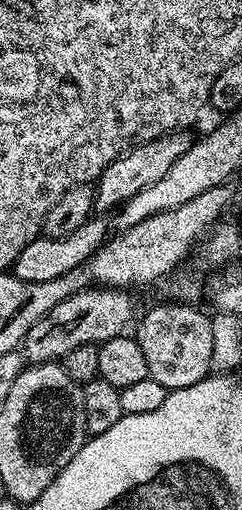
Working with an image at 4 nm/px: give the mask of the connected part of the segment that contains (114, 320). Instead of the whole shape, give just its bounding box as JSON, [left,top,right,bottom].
[23,287,134,363]

